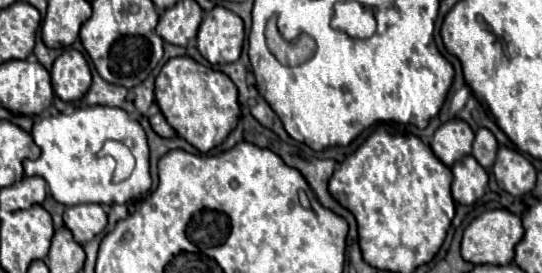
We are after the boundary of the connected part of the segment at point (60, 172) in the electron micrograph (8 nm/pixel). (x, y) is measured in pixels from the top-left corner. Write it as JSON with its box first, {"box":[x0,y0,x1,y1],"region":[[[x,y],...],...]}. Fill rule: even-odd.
{"box":[23,106,151,204],"region":[[[87,106],[77,108],[73,114],[57,114],[47,116],[35,122],[31,136],[35,144],[41,148],[41,156],[37,160],[23,162],[27,176],[41,176],[45,178],[51,196],[65,204],[125,204],[127,200],[145,196],[151,188],[151,176],[149,176],[149,148],[143,128],[137,120],[133,120],[125,110],[111,108],[111,106]],[[105,140],[119,140],[123,142],[135,156],[137,166],[131,178],[125,182],[113,184],[111,176],[115,170],[115,160],[105,156],[97,158],[97,152],[101,150]]]}

